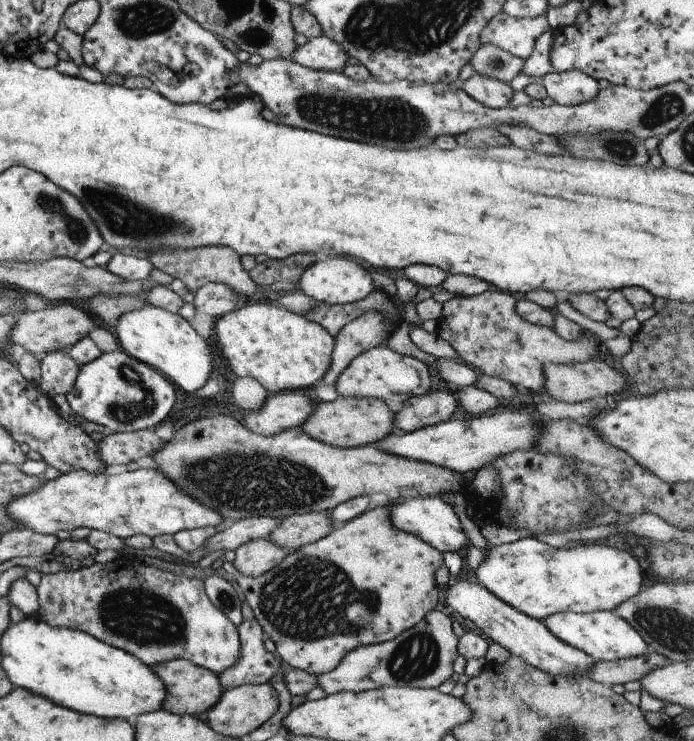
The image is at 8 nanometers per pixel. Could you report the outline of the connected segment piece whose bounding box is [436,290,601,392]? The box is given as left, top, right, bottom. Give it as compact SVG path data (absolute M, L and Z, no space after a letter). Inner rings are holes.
M496 290L484 292L480 296L460 296L443 302L436 334L456 350L460 357L459 361L465 362L486 376L511 382L519 388L528 389L530 392L545 388L544 367L547 364L567 365L601 358L598 354L598 344L596 344L594 334L583 333L577 339L564 340L553 327L541 327L524 320L515 310L516 303L517 300L512 294L504 294L504 292L496 292Z

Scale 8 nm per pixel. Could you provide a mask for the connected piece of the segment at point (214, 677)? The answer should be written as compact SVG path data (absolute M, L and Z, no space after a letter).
M174 659L150 668L164 681L168 691L162 708L164 710L179 715L203 717L223 695L224 690L219 676L211 670L196 666L189 660Z

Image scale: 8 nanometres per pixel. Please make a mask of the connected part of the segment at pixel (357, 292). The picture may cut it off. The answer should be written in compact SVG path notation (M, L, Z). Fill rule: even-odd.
M332 258L311 264L302 273L298 290L326 305L345 305L366 298L376 288L370 274L350 258Z

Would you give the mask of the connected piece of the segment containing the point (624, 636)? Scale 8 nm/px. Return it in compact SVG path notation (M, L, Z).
M612 611L559 612L545 618L543 623L557 639L587 652L597 661L619 661L643 655L649 650L640 633L636 632L636 629L632 628L627 620L621 616L616 616Z

